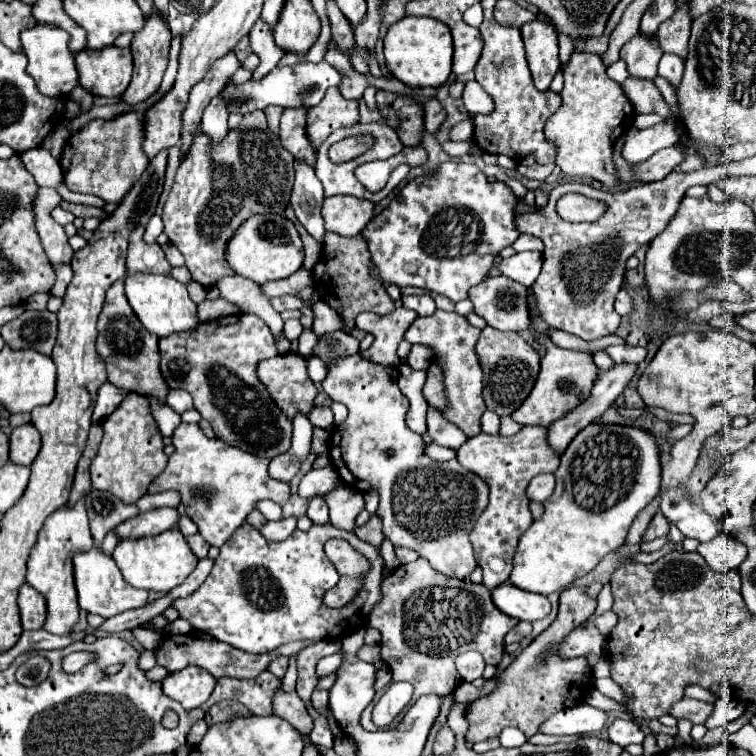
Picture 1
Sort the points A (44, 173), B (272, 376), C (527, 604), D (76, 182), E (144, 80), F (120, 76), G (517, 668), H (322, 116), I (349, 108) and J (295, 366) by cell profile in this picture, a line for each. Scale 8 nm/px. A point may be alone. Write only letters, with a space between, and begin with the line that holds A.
A
B J
C
D
E
F
G
H I

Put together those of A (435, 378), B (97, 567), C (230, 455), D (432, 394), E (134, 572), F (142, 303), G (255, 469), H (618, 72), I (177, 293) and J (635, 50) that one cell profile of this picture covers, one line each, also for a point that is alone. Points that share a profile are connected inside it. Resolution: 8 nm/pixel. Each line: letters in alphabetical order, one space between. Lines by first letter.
A D
B
C G
E
F I
H
J

